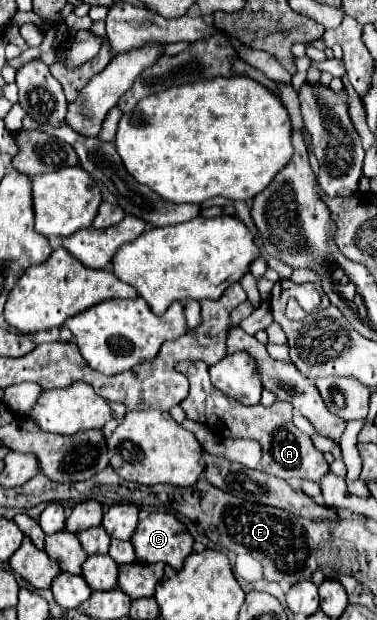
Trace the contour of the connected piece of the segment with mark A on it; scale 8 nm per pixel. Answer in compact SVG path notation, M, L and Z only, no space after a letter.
M202 361L196 363L180 363L178 369L188 377L190 381L190 393L188 397L180 403L186 417L194 419L212 431L216 431L222 437L232 437L232 439L254 439L262 445L262 471L274 477L280 477L284 481L294 481L294 479L310 479L310 481L320 481L324 475L330 473L330 465L324 459L324 453L318 451L308 435L304 435L294 423L292 423L292 411L294 407L286 401L276 401L270 407L264 405L242 405L236 399L224 395L220 389L216 389L210 383L208 377L208 365Z

